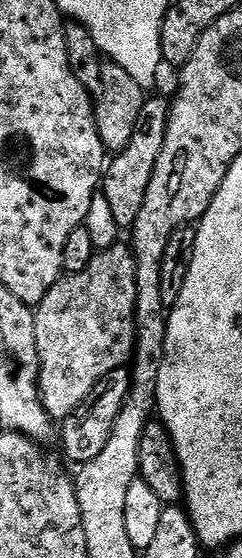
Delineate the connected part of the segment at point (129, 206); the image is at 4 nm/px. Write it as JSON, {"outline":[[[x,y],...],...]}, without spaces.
{"outline":[[[145,98],[142,113],[138,113],[134,137],[130,137],[130,145],[115,152],[113,159],[116,160],[107,164],[106,174],[102,179],[102,194],[110,203],[110,210],[114,213],[114,219],[120,229],[131,229],[134,221],[138,221],[138,213],[142,213],[142,201],[146,201],[146,189],[150,189],[150,177],[154,177],[154,165],[166,141],[169,110],[170,103],[167,98]]]}

